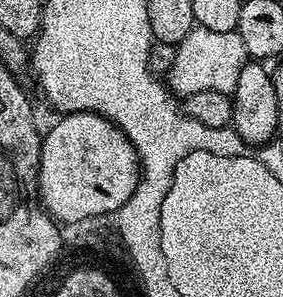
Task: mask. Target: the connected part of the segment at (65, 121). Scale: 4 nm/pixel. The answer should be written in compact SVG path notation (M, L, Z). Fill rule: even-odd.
M88 111L63 113L57 119L59 121L50 130L45 130L42 138L42 154L40 155L40 167L38 168L38 196L42 199L42 206L55 221L59 223L67 221L68 224L75 226L84 219L92 219L93 217L106 219L109 218L109 213L110 216L117 214L118 210L124 207L124 203L128 203L128 199L132 199L140 180L138 152L134 150L134 145L126 138L124 131L120 131L120 127L116 127L107 117L101 117L99 113L89 113Z

